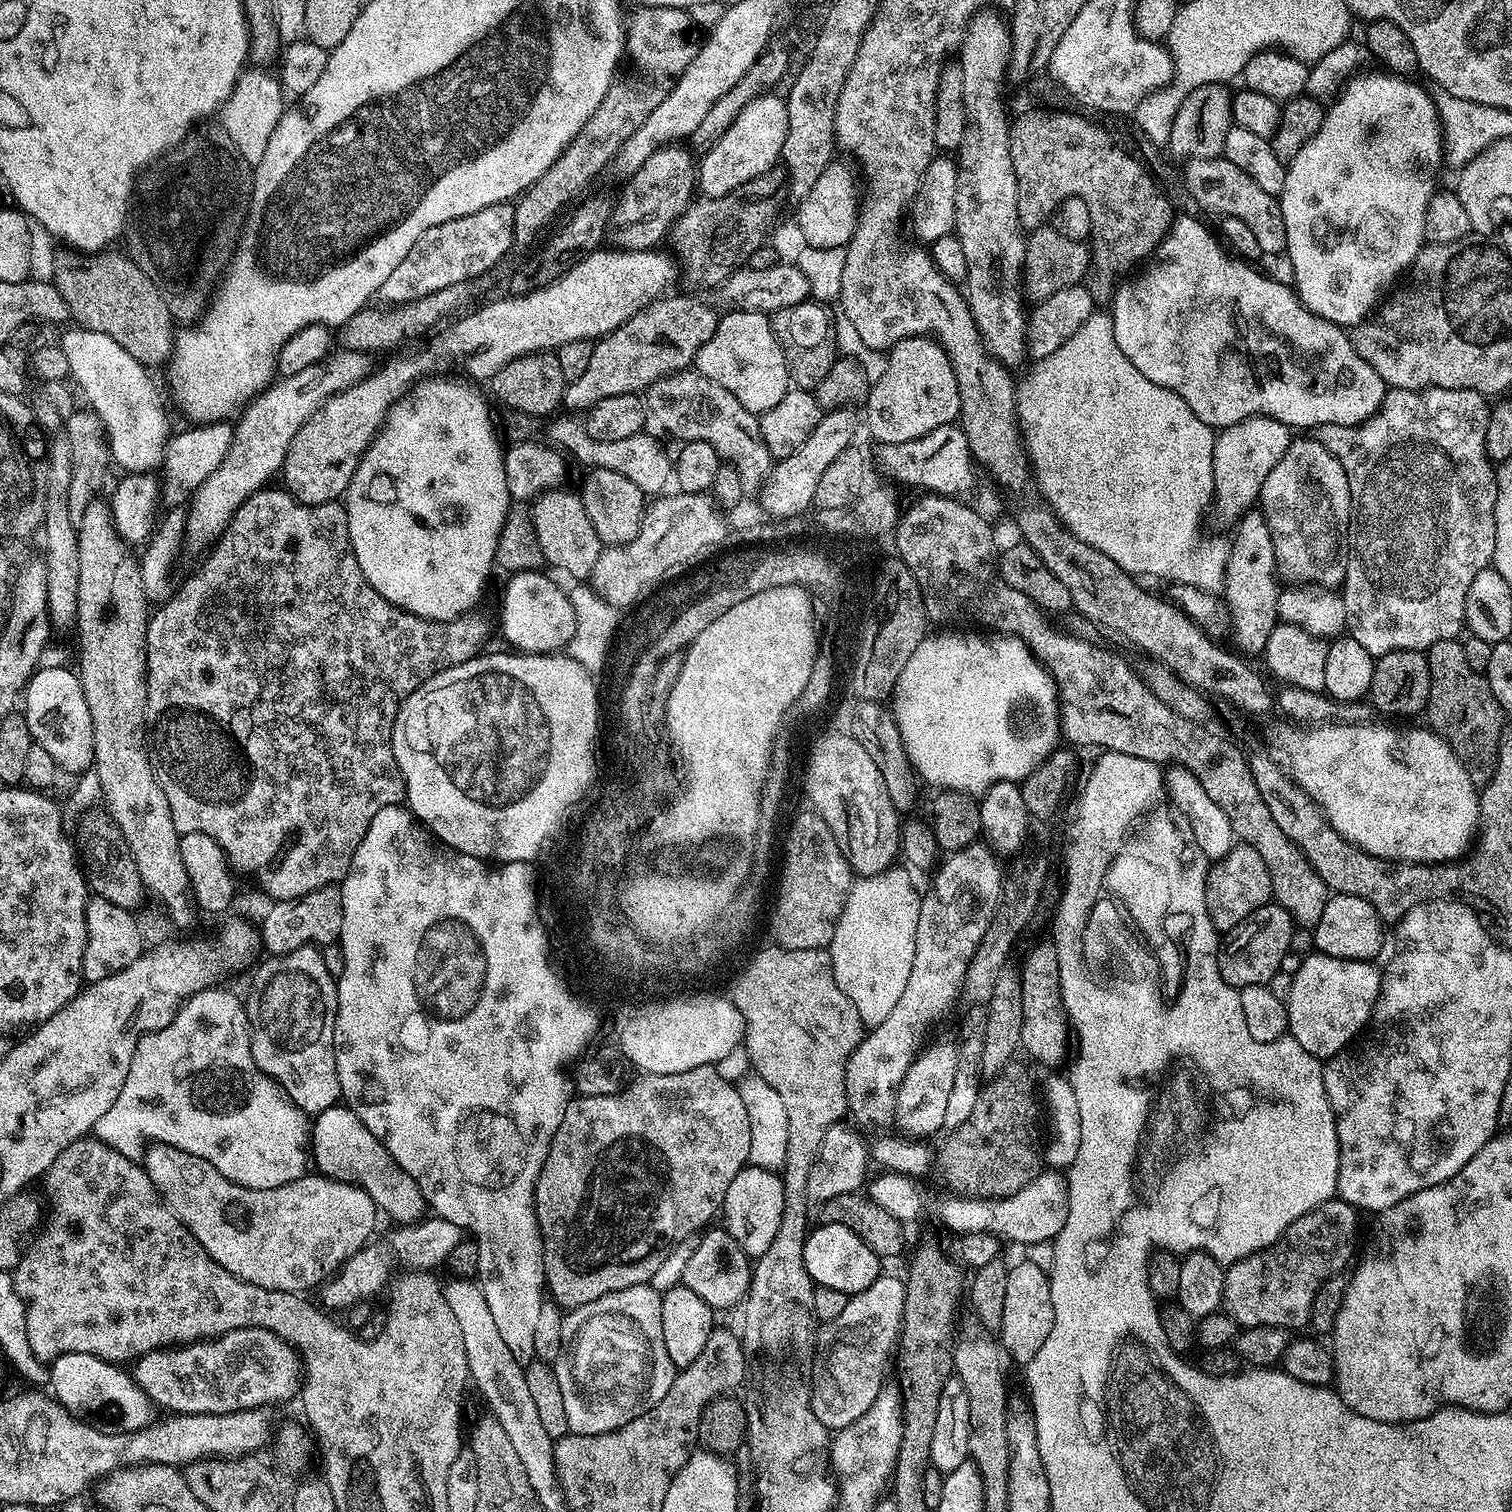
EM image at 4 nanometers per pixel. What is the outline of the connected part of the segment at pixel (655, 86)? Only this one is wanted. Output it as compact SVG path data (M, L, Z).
M637 7L635 11L636 14L633 18L631 15L626 28L626 56L629 61L632 59L633 66L644 76L638 77L637 80L620 78L613 82L598 110L568 143L564 153L554 162L554 166L550 166L550 170L546 170L546 174L542 174L542 178L538 178L538 182L531 184L515 201L512 242L517 249L531 249L541 239L540 231L556 215L559 217L581 195L579 192L615 156L617 159L621 155L630 134L634 134L634 130L638 130L638 126L642 126L646 118L650 118L654 106L660 105L662 98L666 98L670 90L674 90L676 79L696 56L696 48L688 48L689 13L685 9Z

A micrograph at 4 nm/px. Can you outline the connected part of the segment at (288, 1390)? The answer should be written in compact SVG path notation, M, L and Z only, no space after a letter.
M239 1328L233 1332L227 1332L215 1338L198 1340L191 1344L182 1344L179 1346L169 1346L167 1348L156 1348L153 1352L145 1352L143 1356L135 1361L136 1369L131 1369L130 1375L136 1381L136 1385L146 1393L149 1400L157 1409L165 1408L163 1411L168 1414L179 1414L189 1416L190 1414L230 1414L238 1410L247 1408L262 1408L265 1406L277 1406L283 1400L288 1400L297 1395L302 1387L302 1365L300 1357L297 1356L296 1350L291 1348L285 1340L278 1338L270 1330L261 1328Z

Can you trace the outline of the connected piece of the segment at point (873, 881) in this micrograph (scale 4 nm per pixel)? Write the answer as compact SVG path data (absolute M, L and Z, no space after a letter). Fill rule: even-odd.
M893 866L877 876L860 878L853 883L830 945L834 982L838 982L838 990L842 990L842 994L854 1002L854 1010L858 1010L865 1029L868 1030L886 1022L890 1010L894 1010L902 998L906 982L910 979L910 966L914 966L914 946L922 896L919 891L916 893L916 884L911 876L913 873L907 867L900 867Z

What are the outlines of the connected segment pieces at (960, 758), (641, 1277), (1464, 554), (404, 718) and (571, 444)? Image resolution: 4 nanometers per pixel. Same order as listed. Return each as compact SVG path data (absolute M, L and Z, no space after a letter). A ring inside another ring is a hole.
M952 630L941 631L944 632L941 636L935 636L935 634L925 636L918 650L914 650L916 657L909 662L908 668L900 673L900 682L890 697L890 711L900 728L905 750L922 776L924 774L930 783L937 784L935 786L937 789L966 792L969 796L979 797L991 784L996 784L1000 780L1023 782L1051 752L1056 751L1060 740L1060 702L1056 695L1056 683L1052 680L1052 675L1020 640L997 639L992 642L972 632L962 636L958 632L948 631Z
M702 1065L678 1074L650 1073L637 1077L633 1084L632 1081L625 1083L624 1087L614 1094L577 1095L569 1099L566 1114L562 1114L562 1126L558 1126L554 1142L550 1142L550 1154L546 1154L542 1174L536 1183L536 1217L540 1236L544 1239L544 1283L551 1299L564 1310L586 1306L588 1302L594 1302L611 1292L626 1290L628 1286L649 1283L654 1270L662 1266L665 1250L681 1244L684 1240L693 1239L715 1221L712 1220L715 1216L717 1219L718 1213L724 1207L726 1189L730 1187L730 1182L734 1182L734 1174L741 1172L748 1164L750 1118L746 1115L746 1105L740 1097L739 1087L733 1081L722 1078L715 1066Z
M1393 388L1385 395L1384 403L1375 414L1375 419L1384 423L1381 428L1372 420L1364 420L1354 426L1331 428L1327 424L1315 429L1315 439L1319 440L1322 446L1326 446L1326 450L1330 450L1334 458L1338 458L1342 470L1346 470L1352 499L1352 516L1348 519L1346 533L1346 559L1342 564L1342 576L1344 572L1342 595L1346 602L1346 618L1348 619L1346 632L1373 658L1379 658L1394 650L1427 650L1430 646L1434 646L1434 642L1455 640L1461 635L1460 631L1462 633L1465 631L1466 594L1470 590L1470 582L1474 582L1474 578L1478 578L1480 571L1493 563L1492 555L1496 549L1494 506L1498 498L1498 490L1496 489L1496 472L1486 452L1486 426L1489 411L1489 397L1474 390L1424 388L1421 392L1415 392Z
M515 651L492 652L475 656L473 660L462 662L453 668L442 670L430 678L414 694L410 694L400 704L396 721L392 727L392 749L394 758L400 767L404 779L404 794L407 807L413 816L436 837L442 844L458 850L462 854L476 856L479 860L513 864L519 860L532 862L541 855L549 839L546 836L550 822L562 810L566 798L572 798L578 786L588 780L588 739L594 726L594 708L598 705L596 698L597 681L574 658L567 654L517 654Z
M563 415L547 421L549 424L546 440L557 452L568 458L573 456L578 463L585 464L585 469L588 470L618 470L618 474L626 474L626 478L630 478L630 482L634 482L634 486L638 486L638 490L645 494L660 494L667 489L664 487L673 479L674 464L649 434L639 432L630 438L621 438L619 442L598 442L598 438L590 438L590 434L586 434L583 423L575 415Z

